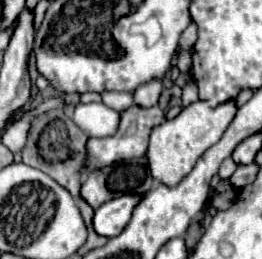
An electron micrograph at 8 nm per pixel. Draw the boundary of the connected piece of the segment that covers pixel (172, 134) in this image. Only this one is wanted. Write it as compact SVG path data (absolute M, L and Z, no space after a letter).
M196 100L184 106L176 118L164 120L162 124L154 126L146 152L152 176L166 186L176 186L194 168L196 160L204 154L204 150L222 138L224 130L236 116L236 110L236 100L226 100L222 104L212 104L210 100Z

